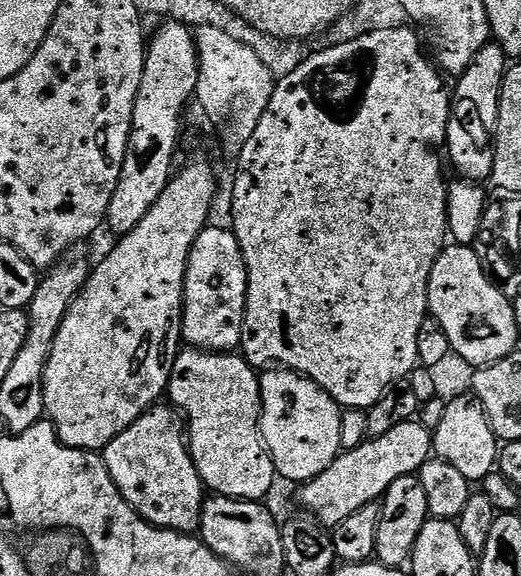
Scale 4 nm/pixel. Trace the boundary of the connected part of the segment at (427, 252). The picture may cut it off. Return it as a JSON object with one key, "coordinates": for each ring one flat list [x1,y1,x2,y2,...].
{"coordinates":[[403,27,396,30,378,30,362,36,362,45,378,53,378,73,374,73,374,85,370,85,370,97,366,97,366,105,362,105,358,121,350,121,350,125,334,125,334,121,326,121,326,113,318,113,318,105,310,101,306,85,294,85,294,81,302,81,302,73,314,73,314,60,310,56,300,63,300,67,296,67,296,71,292,71,292,75,278,79,272,91,271,103,261,116,252,139,245,144,235,172,233,230,240,243,248,275,246,322,242,328,241,356,245,357,246,362,255,371,262,371,267,367,285,367,301,373,310,381,315,381,343,410,368,411,397,381,409,378,419,364,420,327,428,319,428,279,432,275,436,259,448,241,448,185,447,182,442,182,442,161,438,158,438,148,441,150,446,144,446,128,450,122,452,97,448,92,448,85,446,89,445,83,441,81,443,78,435,62,428,56,427,50,426,53,422,50,421,39,411,29]]}

